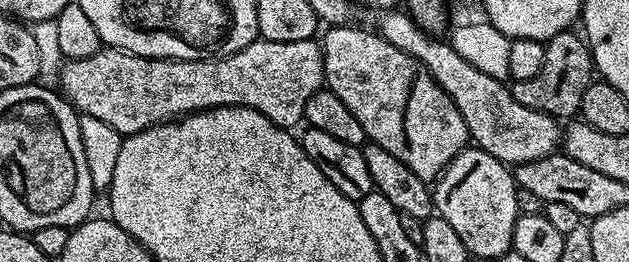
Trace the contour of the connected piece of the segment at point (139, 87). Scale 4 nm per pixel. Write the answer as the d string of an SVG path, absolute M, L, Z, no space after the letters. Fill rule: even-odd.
M316 39L303 42L271 42L270 40L252 40L243 50L239 50L230 56L221 56L218 60L156 60L146 56L136 56L130 52L122 52L120 48L102 47L101 51L91 54L91 58L79 58L78 60L65 60L60 69L59 88L66 100L77 109L81 116L90 116L105 122L107 126L117 131L120 136L134 136L136 132L147 130L156 124L168 124L170 120L179 120L182 116L189 116L192 112L203 112L206 108L226 108L227 106L243 106L251 110L259 110L267 118L271 118L273 124L286 130L296 129L296 124L302 123L307 106L307 98L323 87L325 78L325 59L321 53L321 45Z

